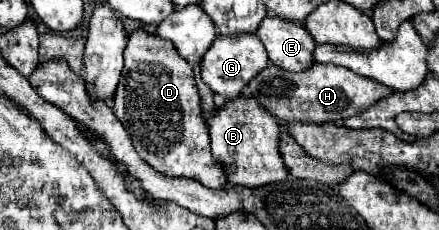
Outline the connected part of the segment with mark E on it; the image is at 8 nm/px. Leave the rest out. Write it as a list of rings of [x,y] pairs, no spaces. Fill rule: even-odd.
[[[267,16],[259,26],[257,36],[269,52],[269,60],[289,72],[303,72],[315,64],[315,40],[301,24],[287,24]]]

